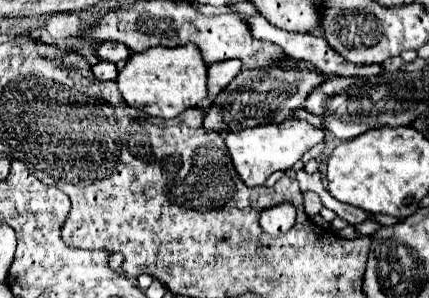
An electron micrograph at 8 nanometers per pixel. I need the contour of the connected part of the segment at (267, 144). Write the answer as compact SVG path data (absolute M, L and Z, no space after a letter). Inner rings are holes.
M286 120L280 124L266 124L266 126L254 126L254 128L232 132L226 136L226 146L230 150L234 168L238 176L244 180L244 184L262 186L270 174L292 168L302 158L304 152L324 142L324 138L326 138L326 132L322 128L308 124L306 120Z

